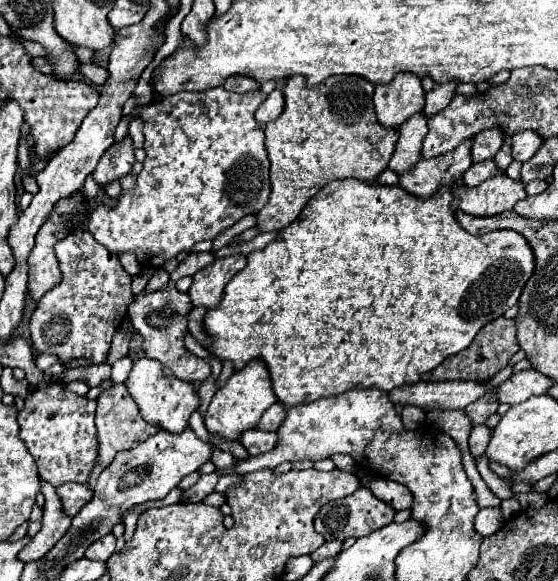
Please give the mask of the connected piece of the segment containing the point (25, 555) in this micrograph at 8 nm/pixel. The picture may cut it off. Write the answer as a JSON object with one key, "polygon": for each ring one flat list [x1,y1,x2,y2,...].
{"polygon":[[41,481,41,493,45,495,45,509,43,509,43,527,41,531,31,539,27,547,19,553,19,559,29,563,35,559,41,559,49,551,49,547,55,547,55,543,65,535,65,531,71,525,71,517,61,511,59,497,55,493,55,487,51,483]]}

